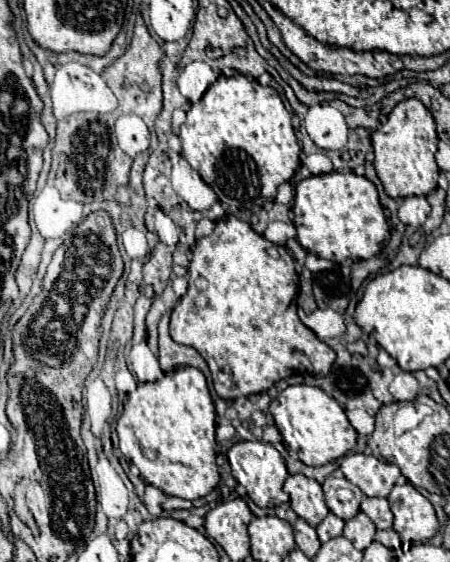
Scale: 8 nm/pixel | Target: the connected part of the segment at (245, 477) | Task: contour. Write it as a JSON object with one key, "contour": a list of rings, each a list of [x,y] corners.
{"contour":[[[240,441],[240,443],[234,443],[230,447],[230,451],[228,451],[228,461],[230,461],[230,467],[232,467],[231,474],[234,475],[234,479],[240,485],[246,487],[248,497],[258,507],[268,509],[268,507],[278,507],[280,503],[288,501],[288,495],[282,491],[282,483],[286,481],[288,471],[286,471],[282,455],[272,445],[262,443],[262,441]]]}

